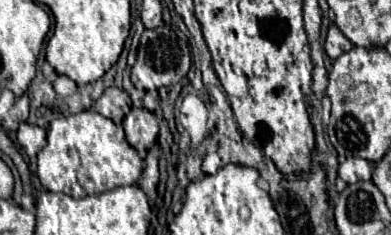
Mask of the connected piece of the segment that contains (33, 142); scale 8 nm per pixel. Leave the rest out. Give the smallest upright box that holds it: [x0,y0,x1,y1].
[18,123,46,161]

